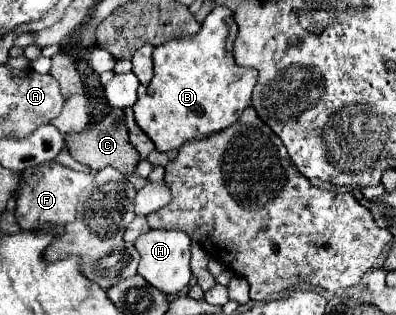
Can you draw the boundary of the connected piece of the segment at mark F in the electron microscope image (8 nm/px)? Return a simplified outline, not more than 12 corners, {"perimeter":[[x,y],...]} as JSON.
{"perimeter":[[58,162],[22,182],[22,230],[74,222],[78,196],[94,174]]}

